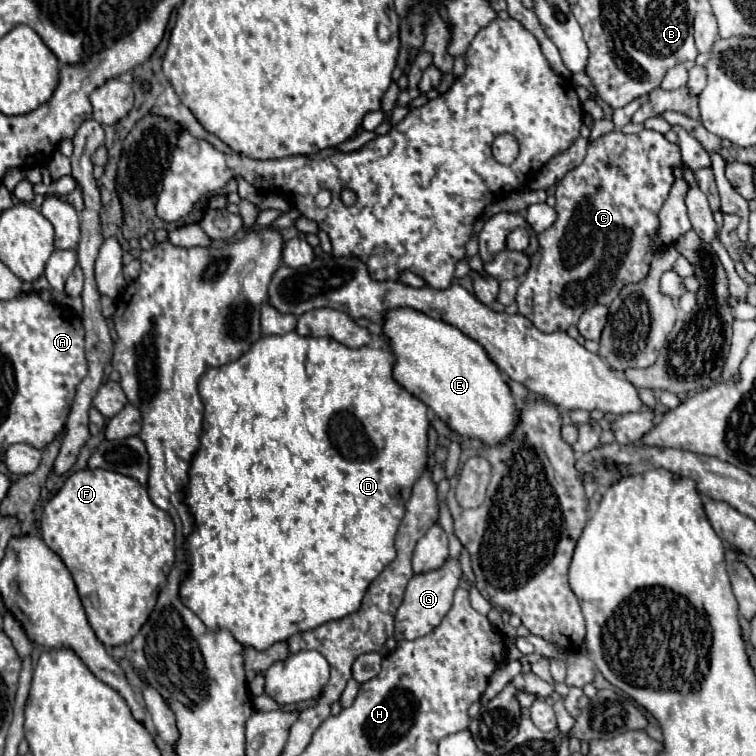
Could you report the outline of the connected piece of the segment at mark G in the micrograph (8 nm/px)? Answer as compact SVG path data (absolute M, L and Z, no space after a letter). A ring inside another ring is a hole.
M449 557L443 567L439 567L437 571L429 571L429 573L421 573L415 575L405 591L403 603L395 613L395 639L403 641L403 639L417 639L427 635L429 631L433 631L441 619L447 615L447 611L451 609L453 603L453 593L459 587L461 581L461 563L459 559Z

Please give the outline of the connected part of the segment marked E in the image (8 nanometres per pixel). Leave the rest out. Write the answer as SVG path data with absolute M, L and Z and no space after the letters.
M415 309L389 311L383 323L383 331L389 337L389 349L395 355L395 381L403 385L411 395L421 399L429 409L433 409L449 429L457 431L465 439L479 439L489 447L509 439L509 431L513 431L513 423L517 423L517 405L499 367L489 359L487 351L477 341L463 335L457 327Z

